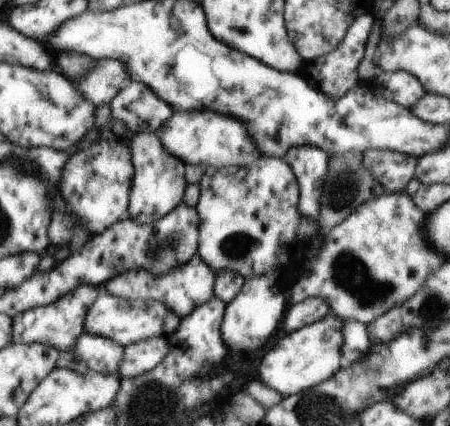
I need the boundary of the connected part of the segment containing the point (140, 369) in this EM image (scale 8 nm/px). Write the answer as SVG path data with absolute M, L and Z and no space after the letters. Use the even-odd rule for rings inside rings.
M164 337L147 338L127 345L119 369L121 377L139 377L163 360L168 346Z

